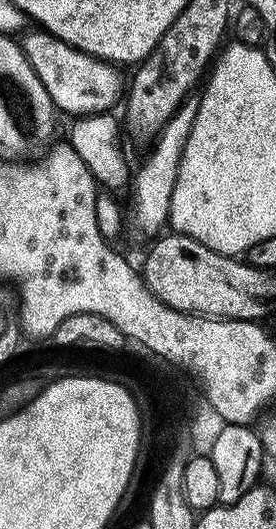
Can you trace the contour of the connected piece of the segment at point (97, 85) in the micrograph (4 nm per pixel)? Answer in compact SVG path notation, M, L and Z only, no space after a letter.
M41 29L27 30L20 42L24 57L28 57L28 65L36 69L40 85L48 89L48 97L52 97L59 112L67 111L70 117L104 115L113 112L113 107L123 102L124 79L122 83L122 75L118 72L121 70L115 64L92 57Z

